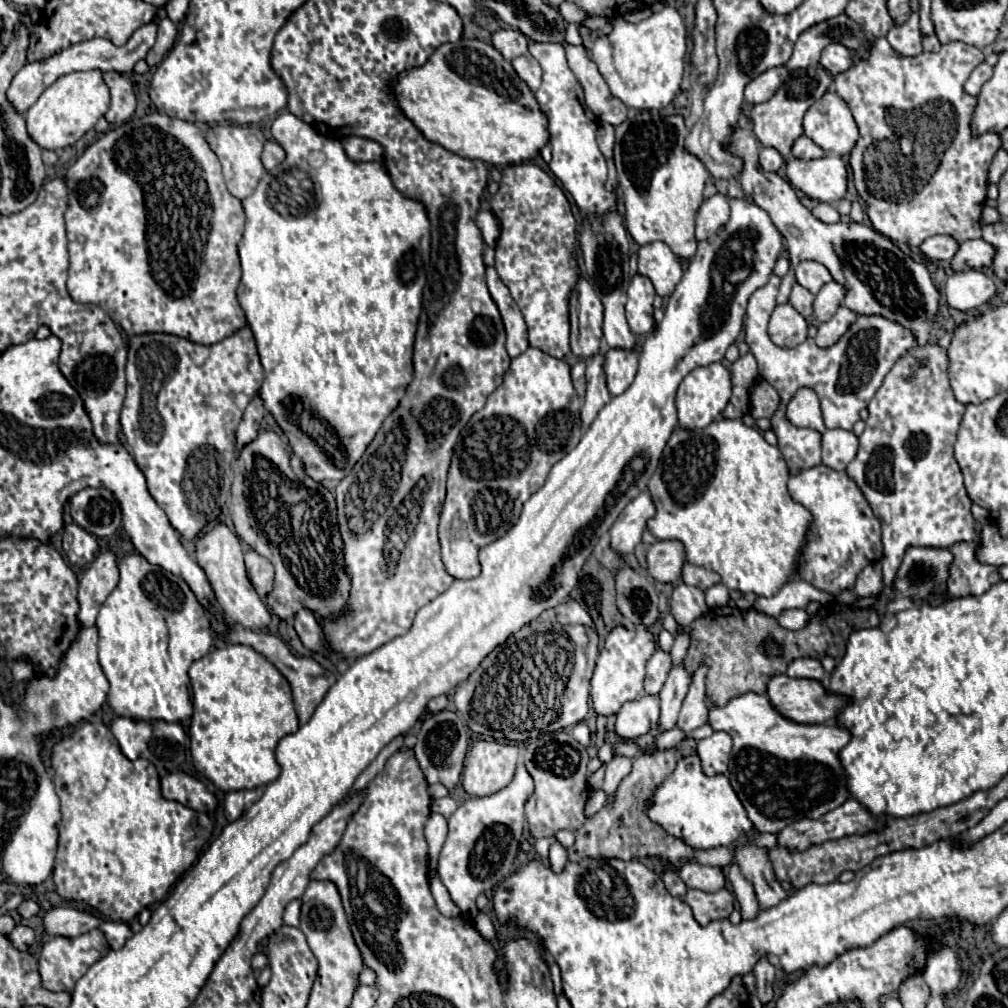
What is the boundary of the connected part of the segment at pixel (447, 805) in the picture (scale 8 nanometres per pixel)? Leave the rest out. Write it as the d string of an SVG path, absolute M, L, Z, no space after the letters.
M442 797L442 799L432 799L430 807L432 807L432 813L440 813L440 815L444 815L448 819L456 811L458 803L452 797Z

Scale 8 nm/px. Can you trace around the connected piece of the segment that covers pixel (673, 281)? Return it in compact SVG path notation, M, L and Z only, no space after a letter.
M662 241L640 247L638 273L646 275L660 297L668 297L682 279L680 261L670 261L668 245Z

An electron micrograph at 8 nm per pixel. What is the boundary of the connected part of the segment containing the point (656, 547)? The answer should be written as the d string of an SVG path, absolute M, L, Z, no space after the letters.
M656 541L646 553L648 575L660 583L676 583L684 565L684 547L680 541Z

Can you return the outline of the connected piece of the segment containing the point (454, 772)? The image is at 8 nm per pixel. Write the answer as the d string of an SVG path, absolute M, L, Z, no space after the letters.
M440 711L436 715L426 717L422 723L422 729L418 733L418 743L414 745L414 755L416 755L416 761L418 761L426 781L442 783L448 787L450 795L454 795L454 787L460 781L464 755L468 751L468 741L470 741L470 731L468 731L466 723L456 713Z

